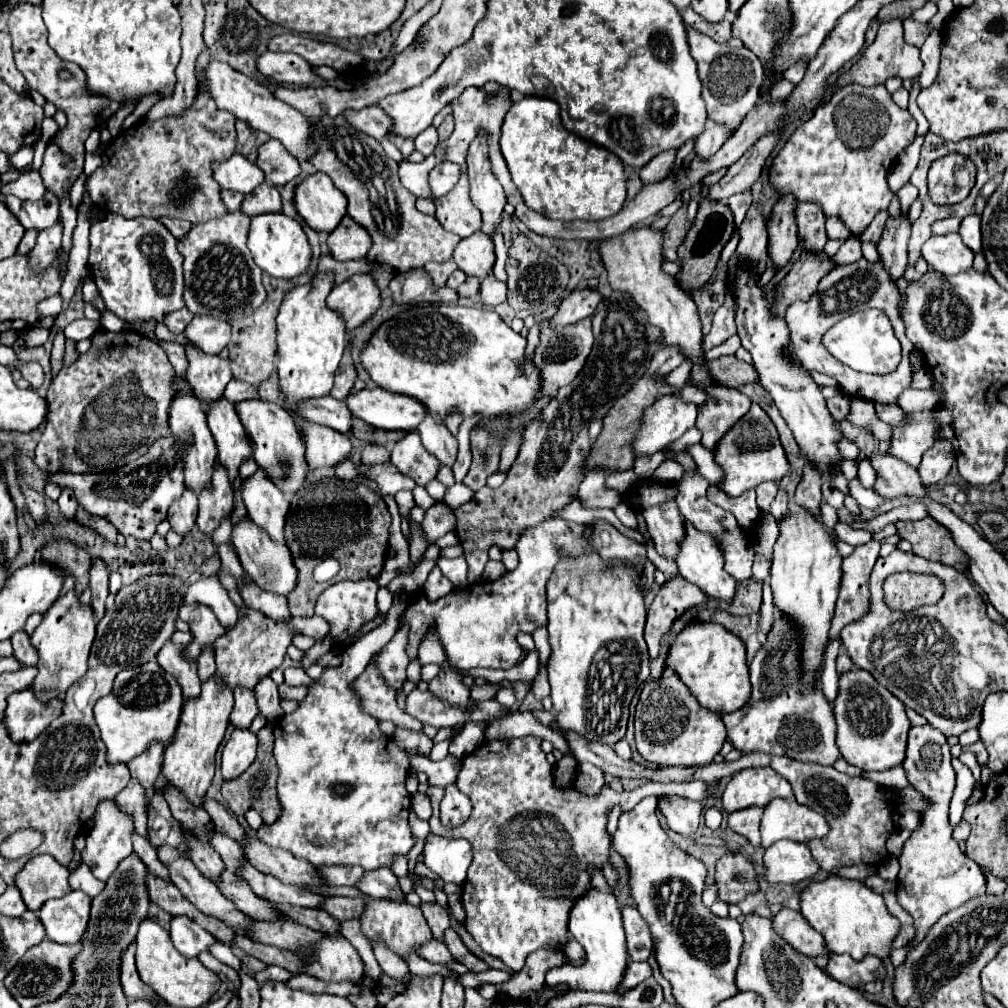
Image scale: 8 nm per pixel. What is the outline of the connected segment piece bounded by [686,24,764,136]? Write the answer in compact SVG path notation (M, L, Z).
M688 26L688 44L690 44L690 54L698 64L698 76L702 80L702 100L706 102L708 118L714 120L716 124L722 124L728 128L730 136L734 130L740 126L742 118L756 106L758 102L758 88L764 82L764 70L748 48L732 48L730 44L718 44L710 36L694 30Z

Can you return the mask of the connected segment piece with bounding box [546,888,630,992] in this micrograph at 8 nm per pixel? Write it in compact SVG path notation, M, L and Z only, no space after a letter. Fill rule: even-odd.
M592 888L586 896L582 896L582 900L578 900L578 904L574 904L574 908L570 912L568 930L570 930L570 936L576 938L584 946L586 960L582 964L552 968L546 974L546 984L558 986L564 982L574 990L616 992L618 986L622 984L622 976L626 974L626 966L630 962L630 956L626 952L622 914L616 906L612 892L600 892L600 890Z

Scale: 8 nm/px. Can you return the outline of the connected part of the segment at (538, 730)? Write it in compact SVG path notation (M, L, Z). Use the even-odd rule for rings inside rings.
M516 710L516 712L510 712L494 722L488 724L486 728L486 740L496 740L496 738L512 738L512 736L528 736L528 734L534 734L534 736L544 736L546 740L550 740L554 744L556 750L560 750L564 756L570 754L570 746L566 742L566 738L556 732L556 730L550 730L546 726L542 726L532 712L522 712L522 710Z

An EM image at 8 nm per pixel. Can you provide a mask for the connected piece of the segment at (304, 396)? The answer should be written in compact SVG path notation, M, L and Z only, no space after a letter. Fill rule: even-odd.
M316 274L312 284L290 290L280 306L278 314L278 386L282 394L282 406L296 416L298 432L304 432L306 420L300 416L300 404L310 398L328 396L334 386L334 376L346 348L342 318L326 308L326 296L332 290L330 274Z

